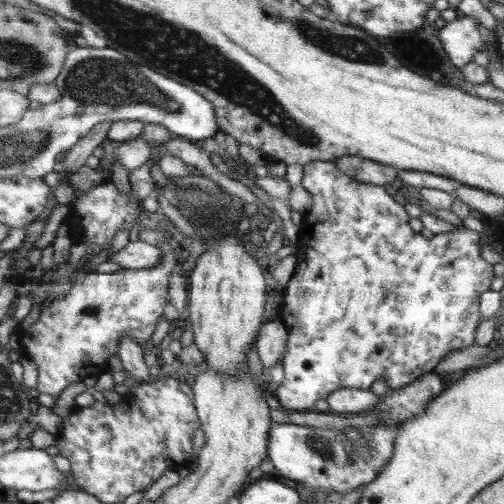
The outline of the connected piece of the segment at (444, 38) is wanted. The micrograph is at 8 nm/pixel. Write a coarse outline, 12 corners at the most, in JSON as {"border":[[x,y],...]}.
{"border":[[461,16],[439,30],[450,62],[474,60],[484,47],[473,16]]}

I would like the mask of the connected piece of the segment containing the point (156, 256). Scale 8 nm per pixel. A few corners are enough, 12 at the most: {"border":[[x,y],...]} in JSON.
{"border":[[129,242],[105,260],[122,269],[158,266],[162,251],[157,245]]}

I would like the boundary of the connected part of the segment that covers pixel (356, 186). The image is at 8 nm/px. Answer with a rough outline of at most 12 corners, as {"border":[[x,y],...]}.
{"border":[[303,165],[286,411],[476,345],[478,232]]}

